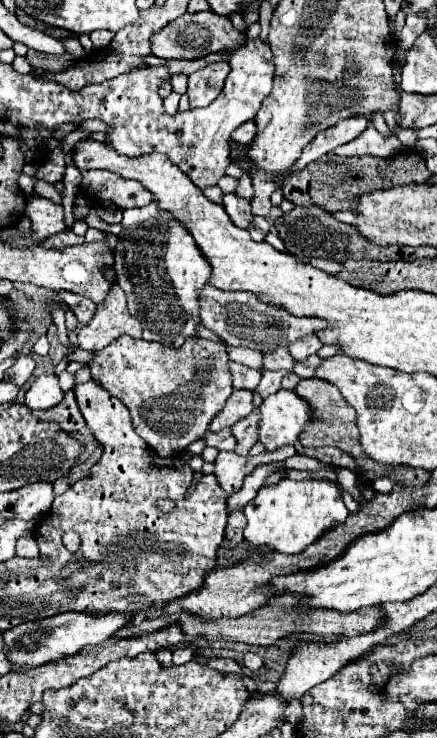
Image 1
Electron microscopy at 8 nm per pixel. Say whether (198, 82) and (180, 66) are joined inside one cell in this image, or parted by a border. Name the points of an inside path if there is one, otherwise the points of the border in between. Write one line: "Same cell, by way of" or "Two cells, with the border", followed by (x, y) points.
Two cells, with the border (188, 76), (196, 73), (199, 69), (204, 69), (207, 65), (211, 65), (211, 63), (229, 62)

